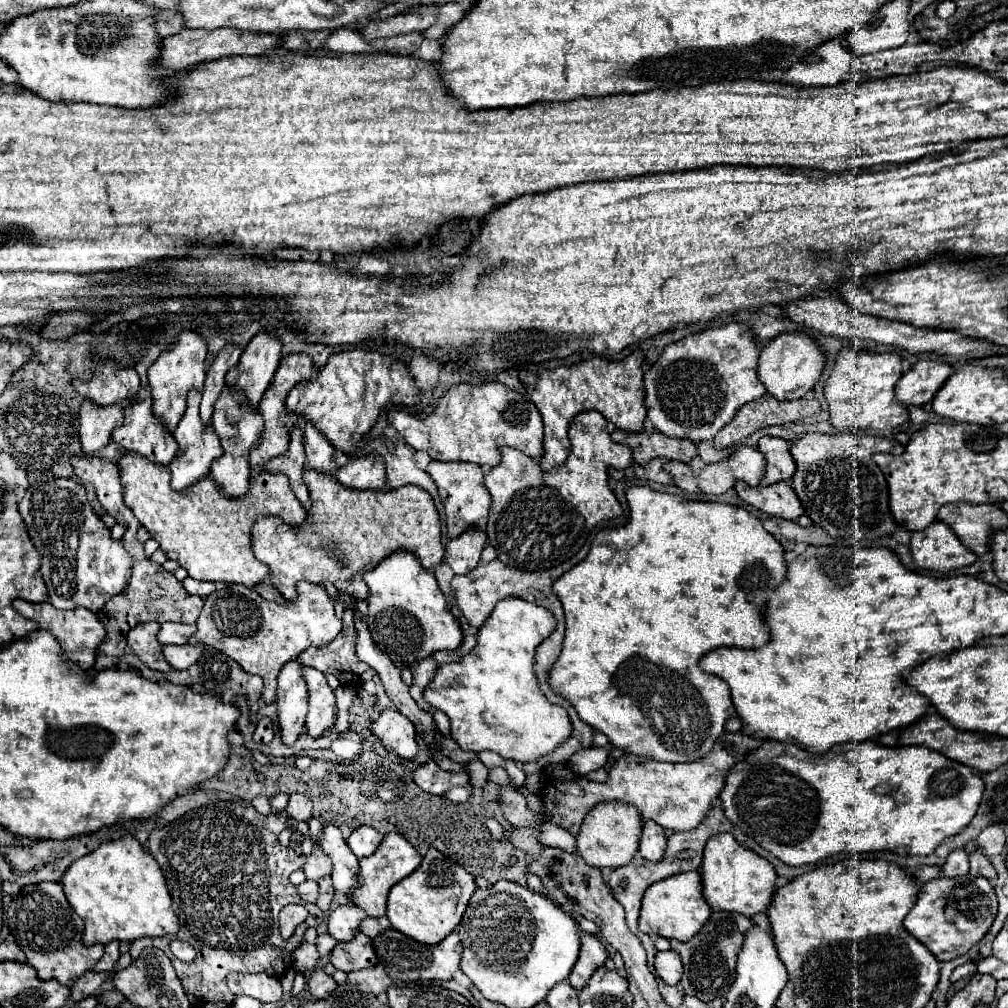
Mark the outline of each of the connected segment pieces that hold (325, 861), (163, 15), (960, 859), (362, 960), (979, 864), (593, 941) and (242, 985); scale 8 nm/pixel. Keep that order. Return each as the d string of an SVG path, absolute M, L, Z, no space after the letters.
M314 844L310 856L306 858L306 864L304 864L306 880L320 880L322 876L328 876L330 872L332 872L330 858L326 858L326 854L322 854L322 848L318 844Z
M158 10L154 16L154 28L156 32L164 38L164 36L172 36L176 32L180 32L184 28L182 24L182 16L178 14L178 10L170 12L170 10Z
M964 848L952 850L946 864L942 866L942 872L946 878L956 878L956 876L966 876L968 874L968 854Z
M358 932L350 942L338 942L330 954L330 962L336 970L352 972L374 966L378 960L374 956L372 942L366 934Z
M980 852L970 854L970 876L984 876L990 882L996 880L996 872L992 868L992 864L988 862L986 856L982 856Z
M582 932L580 942L582 942L582 950L580 950L578 964L572 968L572 972L568 976L570 986L574 990L578 990L578 992L586 986L586 982L590 980L594 970L604 966L604 962L608 960L608 952L606 952L604 944L596 936Z
M232 972L228 974L228 988L232 994L246 994L260 1002L278 1002L282 998L280 980L268 974L242 974Z

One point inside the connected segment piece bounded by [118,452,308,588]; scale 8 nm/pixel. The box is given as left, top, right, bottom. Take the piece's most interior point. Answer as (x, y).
(211, 536)

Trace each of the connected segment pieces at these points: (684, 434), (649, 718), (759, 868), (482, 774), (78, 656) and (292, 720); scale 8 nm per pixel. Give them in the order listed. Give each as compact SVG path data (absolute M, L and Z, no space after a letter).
M738 322L668 344L658 362L644 374L644 402L654 428L672 438L688 438L692 442L712 440L734 418L740 406L766 394L756 376L758 354L752 332Z
M632 486L626 492L628 504L630 504L630 522L626 528L618 530L600 530L592 542L592 548L588 556L574 568L570 568L566 574L562 574L554 584L552 590L560 598L566 614L566 636L562 644L562 652L558 660L554 662L550 670L550 684L556 692L566 696L570 702L574 702L576 712L580 718L590 724L592 728L600 730L608 736L608 740L626 752L632 752L636 756L652 758L652 760L664 760L664 762L694 762L704 758L712 748L714 742L724 732L726 720L734 714L734 704L730 698L730 690L726 682L722 682L718 676L706 674L700 670L698 662L700 658L720 646L736 646L736 648L762 648L770 640L770 630L764 622L764 608L774 594L778 586L786 580L786 560L784 560L784 548L782 544L762 526L762 520L750 514L744 508L730 506L730 504L716 504L716 502L694 502L694 500L682 500L674 494L656 492L648 486Z
M732 834L712 836L704 848L704 858L702 858L704 898L714 910L740 912L744 916L766 912L776 892L776 878L778 874L774 866L766 858L758 856L754 850L740 846Z
M479 759L467 763L465 766L472 777L472 785L482 788L488 777L487 767Z
M14 600L12 606L24 616L24 618L30 618L38 624L38 628L42 630L48 630L50 634L54 634L54 638L58 638L60 642L60 648L64 650L64 654L74 662L78 664L80 668L92 668L94 666L94 660L96 660L96 648L98 644L104 640L106 632L104 632L104 626L102 622L96 618L94 612L86 610L86 608L76 608L76 610L70 610L70 612L62 612L58 608L54 608L50 602L26 602L26 600Z
M294 658L286 662L282 674L278 674L278 716L282 742L292 746L304 728L308 712L308 686L302 678L304 666Z

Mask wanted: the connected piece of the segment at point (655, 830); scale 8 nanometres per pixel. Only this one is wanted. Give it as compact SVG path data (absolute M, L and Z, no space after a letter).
M644 820L642 836L640 836L640 856L646 860L660 860L666 850L664 842L664 828L658 826L654 820Z

